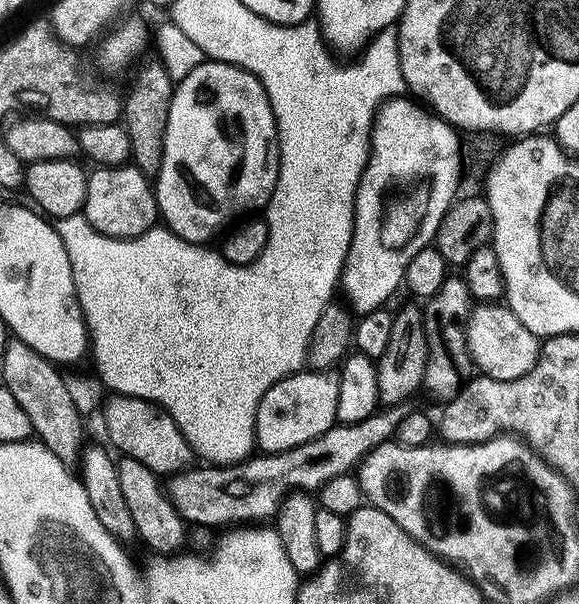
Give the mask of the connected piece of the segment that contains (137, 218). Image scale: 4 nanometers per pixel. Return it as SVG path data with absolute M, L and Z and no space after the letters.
M125 165L103 167L94 172L88 178L84 208L86 220L90 222L92 229L113 239L139 239L159 226L158 197L151 180L141 169Z

